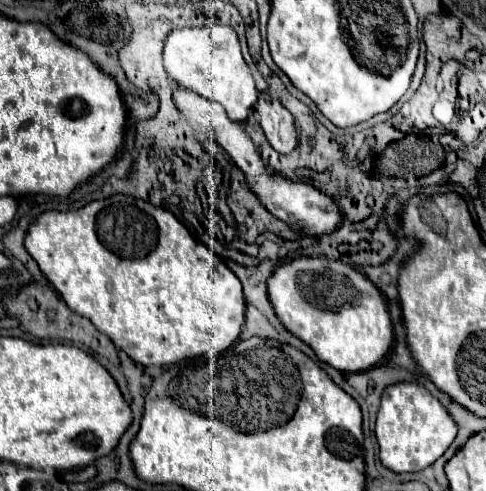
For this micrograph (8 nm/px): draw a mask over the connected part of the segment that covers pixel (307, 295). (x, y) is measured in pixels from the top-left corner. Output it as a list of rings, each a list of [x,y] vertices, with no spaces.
[[[327,256],[295,258],[275,268],[273,276],[267,280],[267,286],[271,304],[275,306],[275,314],[279,316],[283,326],[297,338],[301,338],[305,344],[309,344],[319,360],[331,364],[339,372],[353,374],[369,370],[389,354],[393,344],[393,324],[387,302],[381,290],[371,284],[371,280],[361,270]]]

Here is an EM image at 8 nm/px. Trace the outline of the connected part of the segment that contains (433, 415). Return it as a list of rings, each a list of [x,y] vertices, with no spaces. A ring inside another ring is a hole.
[[[399,382],[389,386],[381,396],[375,426],[381,448],[381,462],[393,472],[419,472],[431,466],[451,446],[457,426],[443,404],[417,382]]]

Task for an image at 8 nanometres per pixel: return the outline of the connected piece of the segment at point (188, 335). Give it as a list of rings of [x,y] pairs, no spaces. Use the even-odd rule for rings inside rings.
[[[113,194],[105,200],[89,202],[87,206],[73,212],[45,212],[31,224],[25,236],[25,248],[39,264],[43,274],[49,278],[49,282],[55,286],[55,290],[61,294],[61,298],[67,302],[67,306],[77,314],[89,318],[103,334],[107,334],[113,340],[117,348],[125,350],[127,356],[141,366],[167,366],[167,364],[175,364],[179,360],[195,358],[203,354],[219,356],[223,350],[227,350],[227,346],[231,346],[241,336],[243,322],[245,322],[245,298],[243,298],[239,278],[235,278],[235,274],[227,270],[225,262],[219,256],[215,256],[207,246],[203,246],[201,242],[195,242],[189,230],[171,212],[157,208],[151,202],[125,196],[125,194]]]

